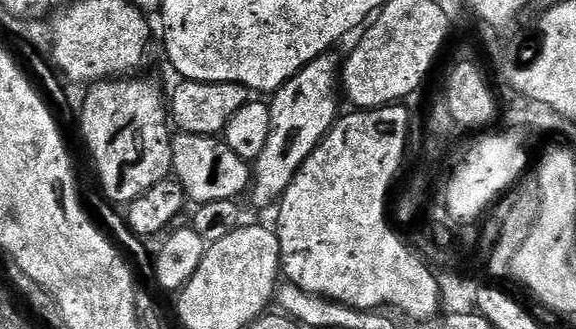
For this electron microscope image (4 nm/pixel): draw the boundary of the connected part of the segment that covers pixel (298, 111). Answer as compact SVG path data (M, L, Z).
M333 52L322 53L312 63L305 65L290 81L279 87L269 102L272 115L272 131L268 131L268 143L264 151L252 163L252 180L248 190L248 198L258 209L266 209L281 198L282 192L289 187L298 168L308 159L308 155L326 137L327 131L332 128L340 116L338 97L340 101L340 61L334 58Z

